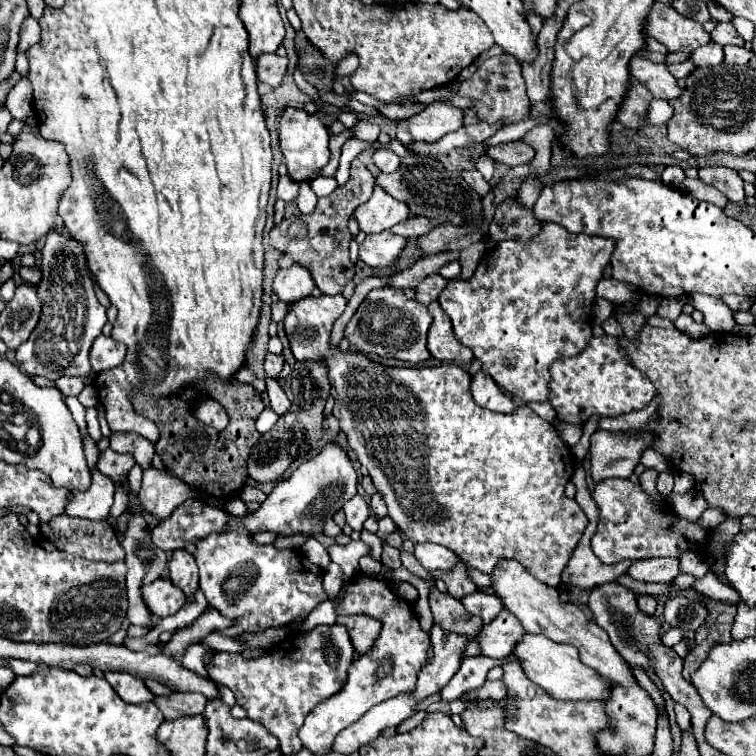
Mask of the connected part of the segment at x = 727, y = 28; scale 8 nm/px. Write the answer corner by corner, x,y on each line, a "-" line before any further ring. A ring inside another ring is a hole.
718,22
710,36
712,36
712,42
716,42
716,44
720,44
720,46
726,46
726,44
744,46
742,36
736,32
734,24
730,24
730,22

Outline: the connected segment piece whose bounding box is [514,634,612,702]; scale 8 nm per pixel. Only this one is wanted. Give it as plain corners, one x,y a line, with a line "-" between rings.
524,634
520,646
516,646
514,656
520,658
520,664
524,666
528,678
542,686
546,694
556,700
608,700
612,682
608,678
602,678
596,670
588,668
580,660
578,650
570,644
556,644
548,638
542,638
540,634

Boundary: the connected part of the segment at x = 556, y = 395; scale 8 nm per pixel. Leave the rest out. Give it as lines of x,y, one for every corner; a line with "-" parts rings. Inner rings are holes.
608,334
592,336
578,356
552,362
550,376
548,402
562,422
574,426
582,426
592,414
598,418
616,418
632,410
642,410
656,396
656,388
648,376
632,366
626,352
620,348
620,340

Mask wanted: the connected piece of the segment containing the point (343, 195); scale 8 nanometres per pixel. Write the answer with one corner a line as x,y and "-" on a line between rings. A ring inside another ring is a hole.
358,158
352,160
348,182
344,186
338,186
330,196
318,198
318,204
316,204
312,214
300,216
308,226
306,238
304,240
292,240
288,236
290,220
284,220
280,226
274,226
270,230
270,244
280,252
290,254
294,262
308,268
320,292
324,292
324,294
342,292
344,284
354,278
354,266
348,258
348,246
352,240
352,234
348,232
348,220
350,220
350,214
372,196
372,190
374,190
374,176
362,164
362,160
358,160

